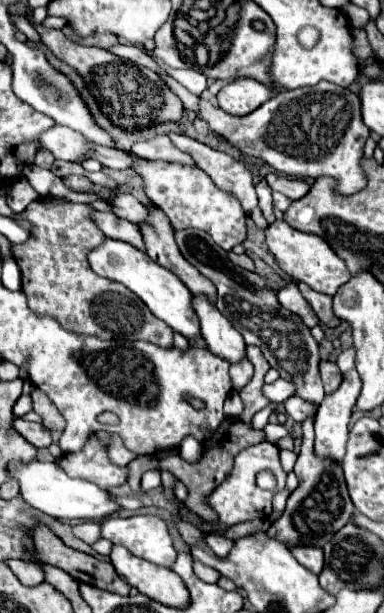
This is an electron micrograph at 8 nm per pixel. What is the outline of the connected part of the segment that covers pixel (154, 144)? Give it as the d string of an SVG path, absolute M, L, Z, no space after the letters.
M153 136L149 140L139 140L131 146L131 150L139 156L145 158L153 158L153 160L169 160L169 162L183 162L183 164L193 164L187 154L183 154L181 150L175 150L175 146L171 146L171 140L167 136Z

